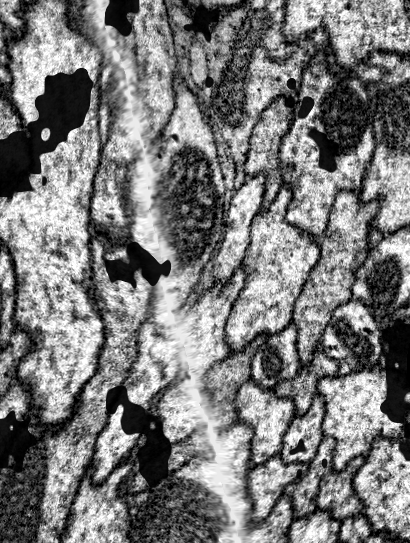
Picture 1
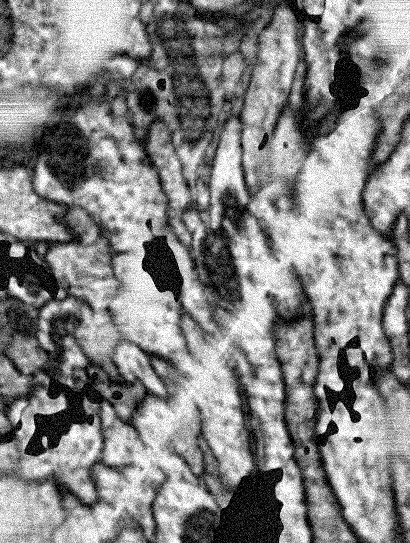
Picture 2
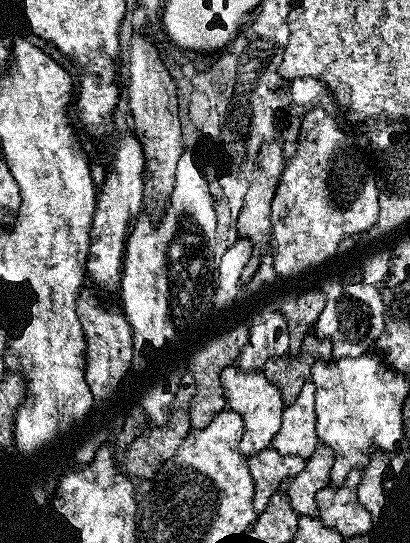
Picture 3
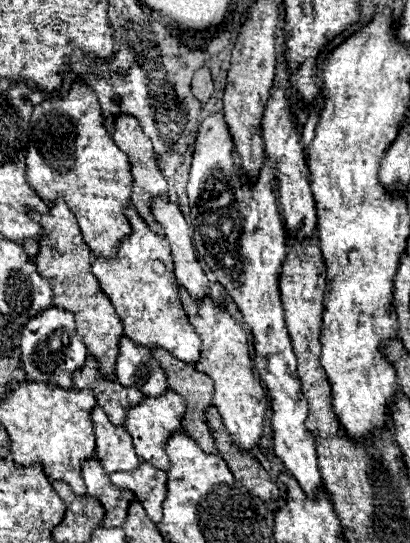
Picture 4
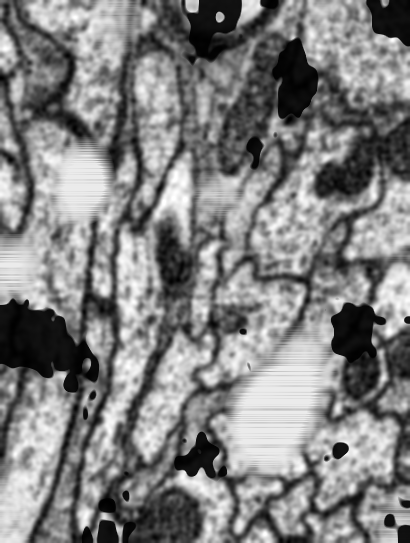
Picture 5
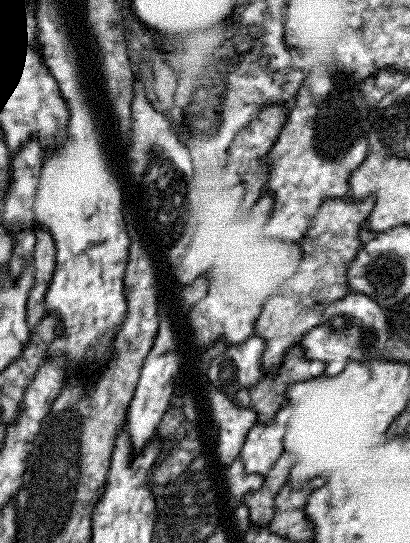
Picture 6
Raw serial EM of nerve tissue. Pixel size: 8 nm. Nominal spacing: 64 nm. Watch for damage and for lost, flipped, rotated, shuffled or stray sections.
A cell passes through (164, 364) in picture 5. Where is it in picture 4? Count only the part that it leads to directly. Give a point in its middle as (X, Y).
(224, 353)

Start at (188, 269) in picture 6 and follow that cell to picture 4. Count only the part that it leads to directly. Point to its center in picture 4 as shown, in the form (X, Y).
(189, 275)

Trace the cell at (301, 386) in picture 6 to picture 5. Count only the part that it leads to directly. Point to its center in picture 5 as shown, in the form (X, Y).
(361, 448)

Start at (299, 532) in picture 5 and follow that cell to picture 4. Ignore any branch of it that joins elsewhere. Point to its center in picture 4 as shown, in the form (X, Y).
(114, 500)

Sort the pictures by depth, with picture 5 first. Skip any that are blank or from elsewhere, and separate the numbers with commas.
5, 2, 3, 4, 1, 6

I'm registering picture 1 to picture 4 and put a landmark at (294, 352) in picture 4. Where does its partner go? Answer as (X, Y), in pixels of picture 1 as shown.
(131, 360)

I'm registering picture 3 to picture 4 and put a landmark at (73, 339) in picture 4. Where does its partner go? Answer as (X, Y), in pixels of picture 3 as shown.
(330, 299)

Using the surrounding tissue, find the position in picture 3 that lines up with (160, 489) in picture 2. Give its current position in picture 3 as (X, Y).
(241, 464)

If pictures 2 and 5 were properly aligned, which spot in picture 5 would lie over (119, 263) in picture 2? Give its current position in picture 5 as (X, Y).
(304, 286)

